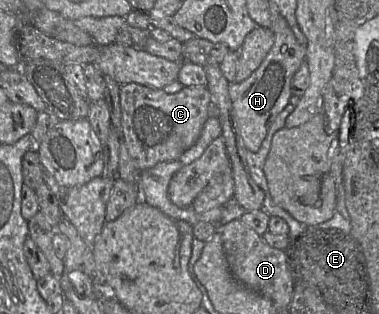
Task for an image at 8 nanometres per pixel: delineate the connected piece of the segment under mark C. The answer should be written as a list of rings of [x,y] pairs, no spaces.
[[[137,83],[120,86],[121,139],[141,172],[158,163],[179,160],[199,139],[207,119],[218,111],[204,86],[184,86],[174,94]]]

